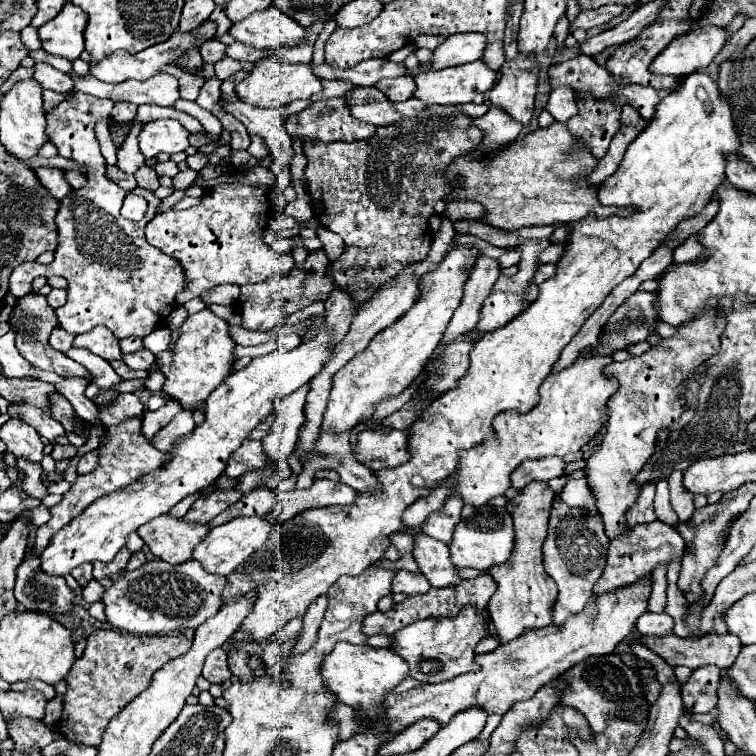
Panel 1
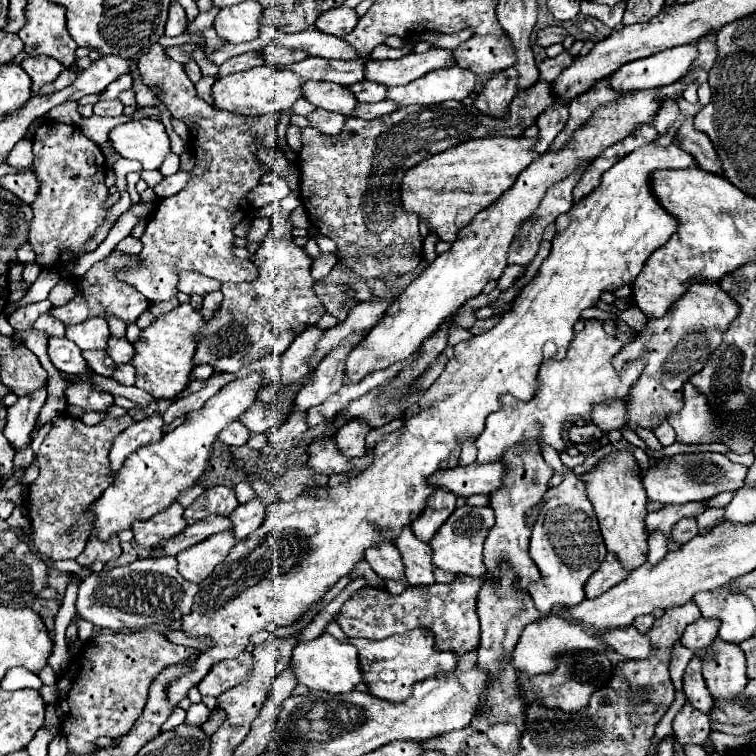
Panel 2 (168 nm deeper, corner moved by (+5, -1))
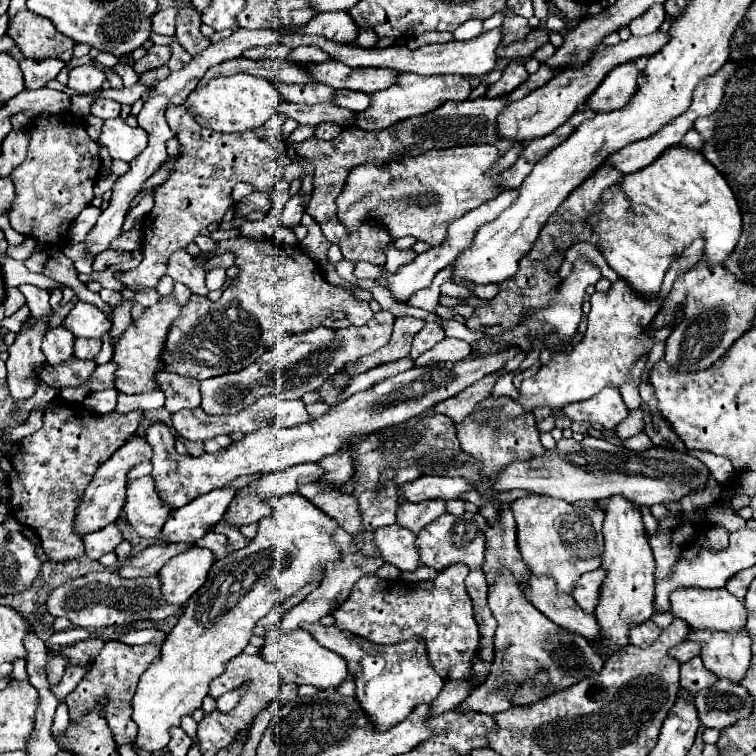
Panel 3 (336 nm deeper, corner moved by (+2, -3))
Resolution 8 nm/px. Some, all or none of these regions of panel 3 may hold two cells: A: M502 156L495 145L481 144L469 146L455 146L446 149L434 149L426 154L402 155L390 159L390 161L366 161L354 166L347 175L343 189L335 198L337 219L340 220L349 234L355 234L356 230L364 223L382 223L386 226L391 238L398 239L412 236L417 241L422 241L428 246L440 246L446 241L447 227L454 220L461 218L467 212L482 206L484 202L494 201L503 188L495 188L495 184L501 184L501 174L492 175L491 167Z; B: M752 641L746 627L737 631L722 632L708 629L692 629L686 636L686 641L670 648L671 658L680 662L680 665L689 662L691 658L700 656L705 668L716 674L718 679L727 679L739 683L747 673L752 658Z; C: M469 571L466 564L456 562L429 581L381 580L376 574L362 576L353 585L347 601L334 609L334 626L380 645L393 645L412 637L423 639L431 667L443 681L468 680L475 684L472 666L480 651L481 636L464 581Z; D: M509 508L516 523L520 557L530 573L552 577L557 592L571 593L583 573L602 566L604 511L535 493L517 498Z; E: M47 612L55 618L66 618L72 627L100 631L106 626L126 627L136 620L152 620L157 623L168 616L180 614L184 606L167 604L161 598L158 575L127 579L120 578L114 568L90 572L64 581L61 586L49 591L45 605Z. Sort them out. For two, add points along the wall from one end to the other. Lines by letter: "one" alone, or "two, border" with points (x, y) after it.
A: one
B: two, border (686, 641), (688, 639), (696, 641), (701, 647), (699, 649), (700, 655)
C: one
D: one
E: one

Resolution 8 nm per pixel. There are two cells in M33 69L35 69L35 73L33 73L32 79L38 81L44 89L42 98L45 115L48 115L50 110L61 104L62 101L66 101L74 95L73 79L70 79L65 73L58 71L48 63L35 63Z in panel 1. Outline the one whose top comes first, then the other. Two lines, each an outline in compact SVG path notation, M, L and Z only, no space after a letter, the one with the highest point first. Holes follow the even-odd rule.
M35 63L33 69L35 69L35 73L33 73L32 79L38 81L42 89L56 91L57 93L66 93L73 89L73 79L48 65L48 63Z
M45 89L42 91L42 98L43 98L43 107L44 107L44 114L48 115L50 110L52 110L57 105L61 104L62 101L66 101L70 99L74 95L74 92L71 90L66 93L57 93L56 91L51 91Z

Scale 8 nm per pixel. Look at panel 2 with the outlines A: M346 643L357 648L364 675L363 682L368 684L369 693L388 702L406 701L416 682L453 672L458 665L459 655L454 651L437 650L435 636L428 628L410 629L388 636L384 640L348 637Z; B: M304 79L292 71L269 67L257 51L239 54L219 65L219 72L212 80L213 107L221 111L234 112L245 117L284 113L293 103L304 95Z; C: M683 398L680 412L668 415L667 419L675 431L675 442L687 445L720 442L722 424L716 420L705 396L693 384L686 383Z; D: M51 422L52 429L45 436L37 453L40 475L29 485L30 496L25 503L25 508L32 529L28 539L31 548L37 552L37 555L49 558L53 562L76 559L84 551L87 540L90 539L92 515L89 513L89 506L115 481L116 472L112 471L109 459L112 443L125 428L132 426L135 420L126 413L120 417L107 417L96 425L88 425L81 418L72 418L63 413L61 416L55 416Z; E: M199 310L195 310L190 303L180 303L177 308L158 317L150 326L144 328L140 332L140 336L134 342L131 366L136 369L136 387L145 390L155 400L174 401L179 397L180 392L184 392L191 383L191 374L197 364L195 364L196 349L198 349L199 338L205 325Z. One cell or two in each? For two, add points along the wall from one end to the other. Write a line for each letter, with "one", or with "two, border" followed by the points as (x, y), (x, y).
A: one
B: two, border (264, 63), (240, 71), (216, 78)
C: one
D: one
E: one

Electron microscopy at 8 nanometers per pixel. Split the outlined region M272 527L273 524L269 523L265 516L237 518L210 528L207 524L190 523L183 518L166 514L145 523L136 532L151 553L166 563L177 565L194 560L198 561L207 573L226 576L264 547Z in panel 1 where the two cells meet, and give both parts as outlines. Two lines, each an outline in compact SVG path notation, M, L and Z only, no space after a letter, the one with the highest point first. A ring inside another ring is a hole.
M166 514L145 523L136 532L155 557L177 565L192 560L193 548L209 530L207 524L190 523Z
M255 516L237 518L224 525L210 528L201 543L193 548L192 560L198 561L207 573L221 576L229 575L238 565L242 565L261 547L264 547L272 527L273 524L269 523L265 516Z

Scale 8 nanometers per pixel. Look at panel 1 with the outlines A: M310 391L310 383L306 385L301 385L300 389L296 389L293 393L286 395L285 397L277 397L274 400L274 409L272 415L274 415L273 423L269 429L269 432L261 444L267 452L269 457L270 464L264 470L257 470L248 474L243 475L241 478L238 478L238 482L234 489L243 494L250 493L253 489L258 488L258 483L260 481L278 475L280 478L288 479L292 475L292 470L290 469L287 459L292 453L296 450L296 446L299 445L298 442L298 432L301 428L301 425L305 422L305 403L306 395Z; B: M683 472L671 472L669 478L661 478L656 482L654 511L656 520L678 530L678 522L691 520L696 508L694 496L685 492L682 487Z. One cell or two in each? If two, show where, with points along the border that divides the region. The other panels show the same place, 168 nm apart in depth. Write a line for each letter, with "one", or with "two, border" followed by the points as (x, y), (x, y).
A: one
B: two, border (668, 478), (669, 501), (676, 512), (678, 521)

